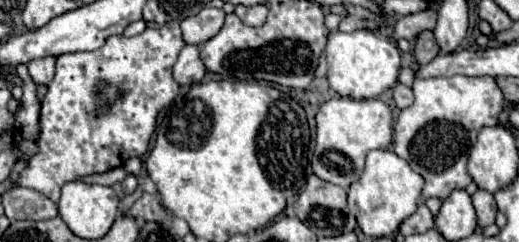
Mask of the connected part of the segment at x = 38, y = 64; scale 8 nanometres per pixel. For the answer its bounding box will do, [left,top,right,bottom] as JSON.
[28,56,56,84]

